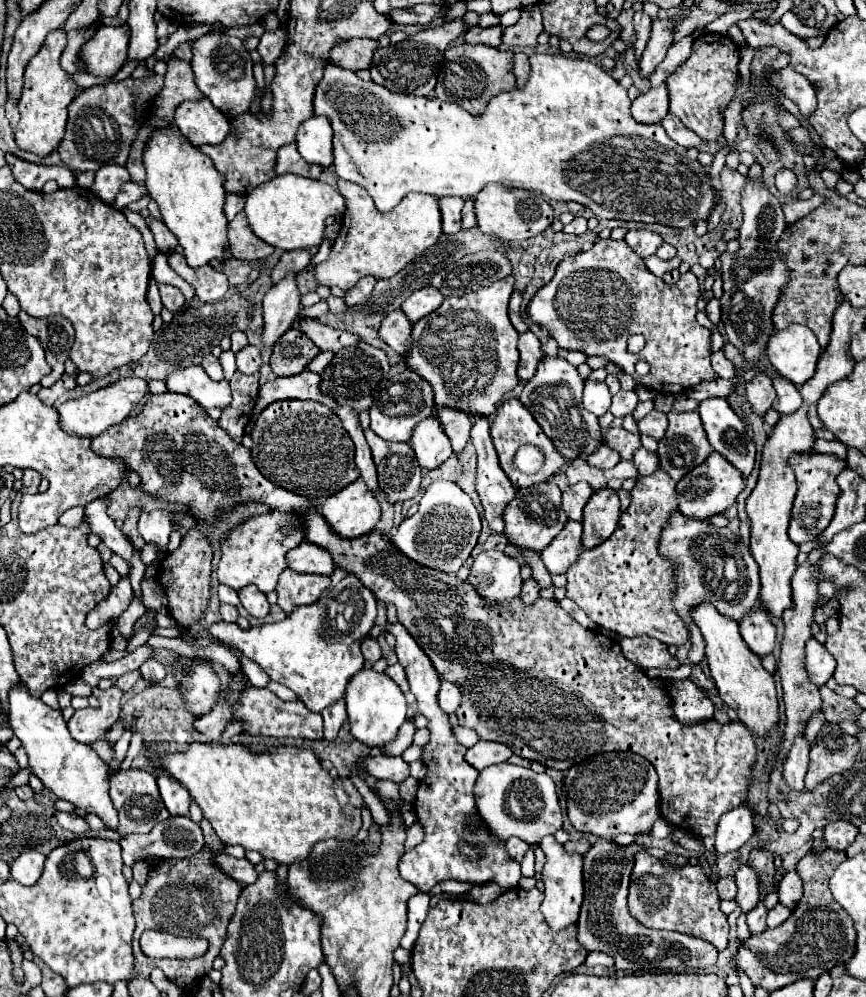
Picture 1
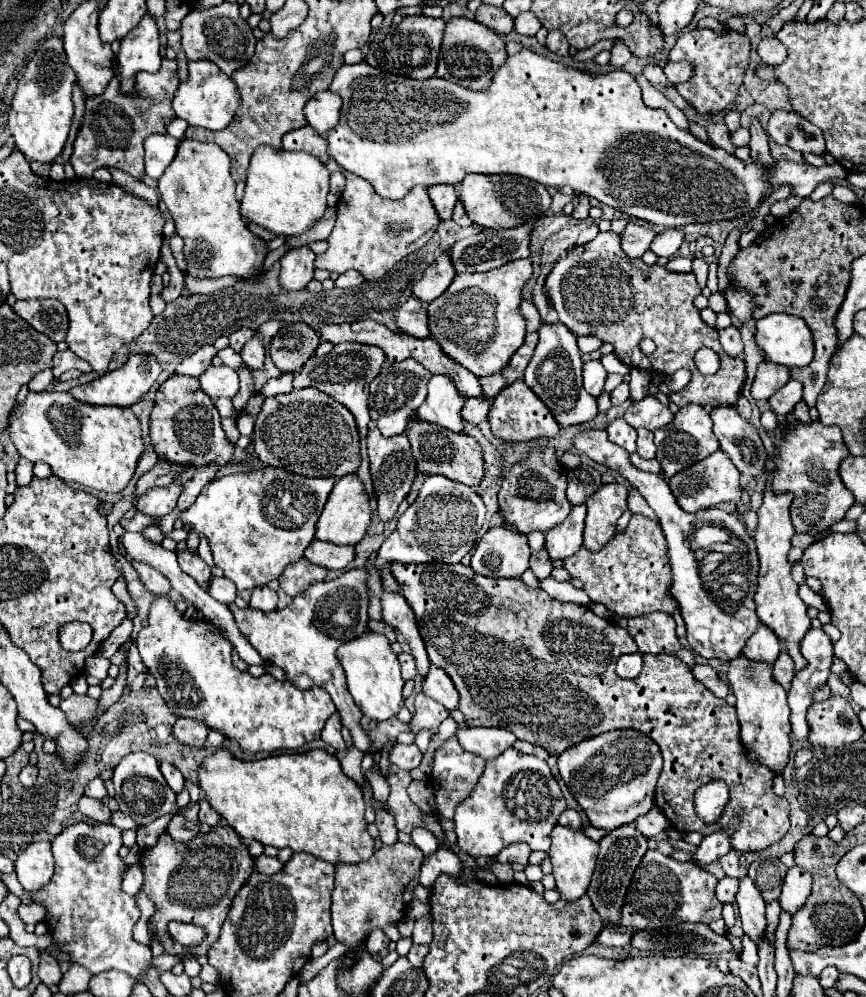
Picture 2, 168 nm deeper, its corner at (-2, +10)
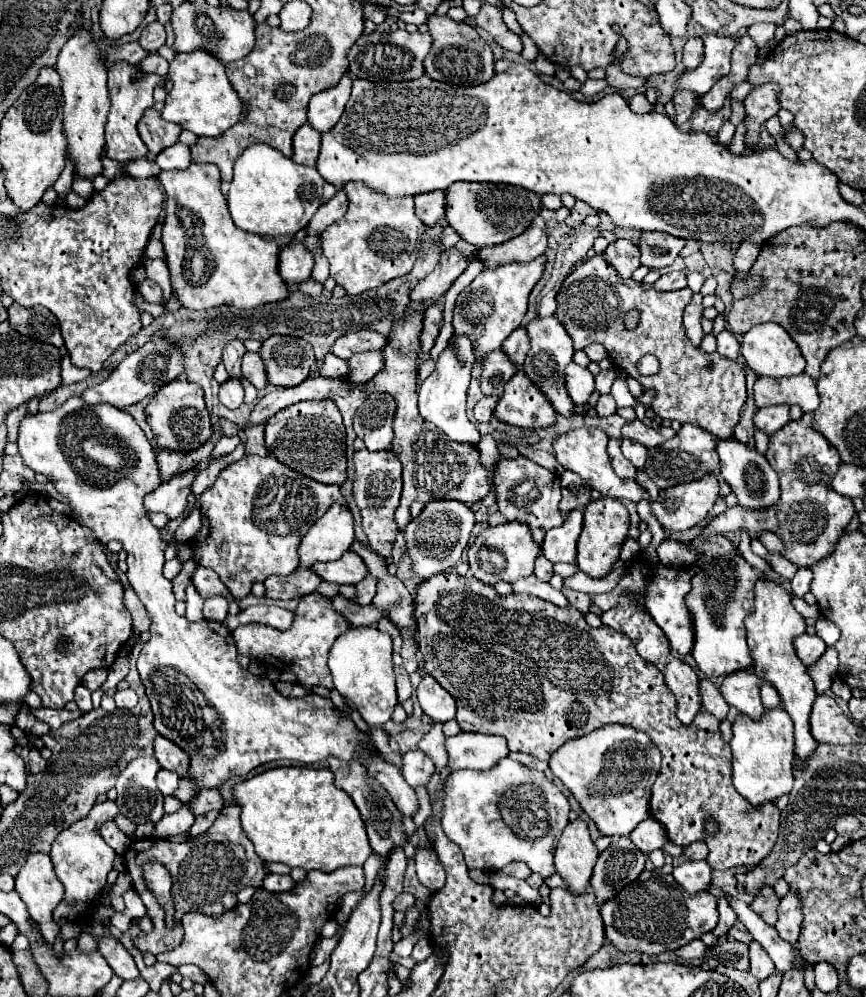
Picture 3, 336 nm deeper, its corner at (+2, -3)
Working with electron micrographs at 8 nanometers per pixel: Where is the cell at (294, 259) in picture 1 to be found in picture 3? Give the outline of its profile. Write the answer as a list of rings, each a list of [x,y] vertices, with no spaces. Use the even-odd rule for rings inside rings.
[[[339,189],[339,191],[333,195],[333,199],[329,199],[327,203],[323,203],[323,205],[319,207],[319,211],[313,215],[313,219],[311,219],[309,227],[307,227],[307,233],[309,233],[309,235],[315,235],[315,233],[321,235],[331,223],[335,223],[337,219],[341,219],[341,217],[345,215],[347,207],[349,207],[347,195],[345,195],[343,189]]]

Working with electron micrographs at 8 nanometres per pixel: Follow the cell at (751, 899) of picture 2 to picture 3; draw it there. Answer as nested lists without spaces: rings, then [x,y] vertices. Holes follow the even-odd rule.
[[[757,941],[751,943],[749,959],[751,959],[749,971],[751,971],[751,975],[755,975],[759,981],[765,981],[769,975],[775,973],[775,965],[773,965],[771,957],[767,955],[767,951],[765,951]]]

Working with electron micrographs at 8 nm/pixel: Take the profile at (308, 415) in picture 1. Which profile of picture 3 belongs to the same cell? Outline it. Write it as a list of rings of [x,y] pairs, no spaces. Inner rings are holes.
[[[331,399],[325,401],[301,401],[275,413],[265,427],[265,443],[271,455],[275,455],[287,467],[321,483],[343,485],[347,479],[345,463],[345,425],[337,405]]]

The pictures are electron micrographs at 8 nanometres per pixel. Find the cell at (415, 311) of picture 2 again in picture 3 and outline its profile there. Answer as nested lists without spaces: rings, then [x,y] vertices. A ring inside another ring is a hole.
[[[429,305],[425,309],[425,319],[423,319],[423,331],[421,331],[421,359],[429,359],[429,351],[435,345],[435,339],[439,335],[443,323],[443,313],[437,305]]]

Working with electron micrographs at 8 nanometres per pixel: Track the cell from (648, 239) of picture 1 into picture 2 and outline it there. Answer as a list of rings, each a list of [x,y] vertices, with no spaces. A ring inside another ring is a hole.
[[[627,224],[627,228],[621,234],[621,248],[629,258],[641,258],[655,238],[655,232],[651,228],[639,226],[639,224]]]

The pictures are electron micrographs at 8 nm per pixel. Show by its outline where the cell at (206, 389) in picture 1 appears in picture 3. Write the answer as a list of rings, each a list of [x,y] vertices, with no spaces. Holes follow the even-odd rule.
[[[229,379],[219,387],[219,401],[227,409],[237,409],[243,403],[243,385],[237,379]]]

